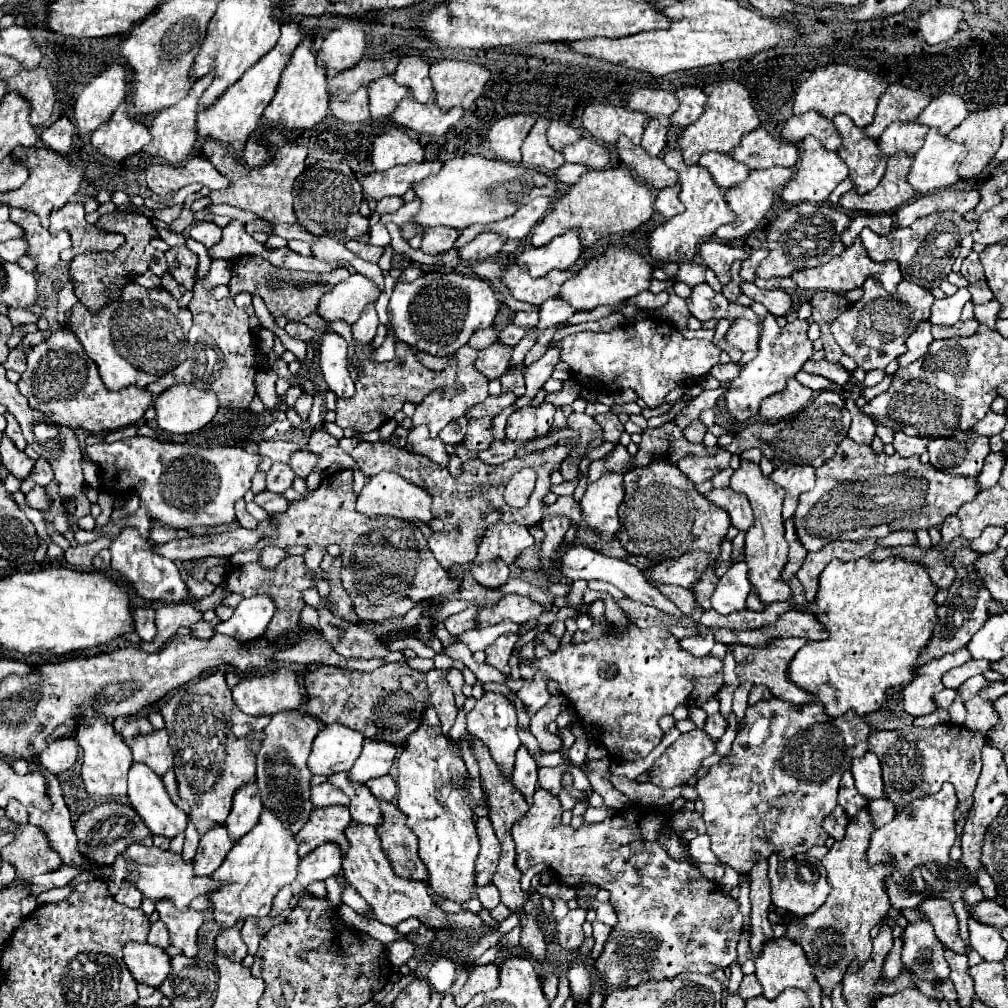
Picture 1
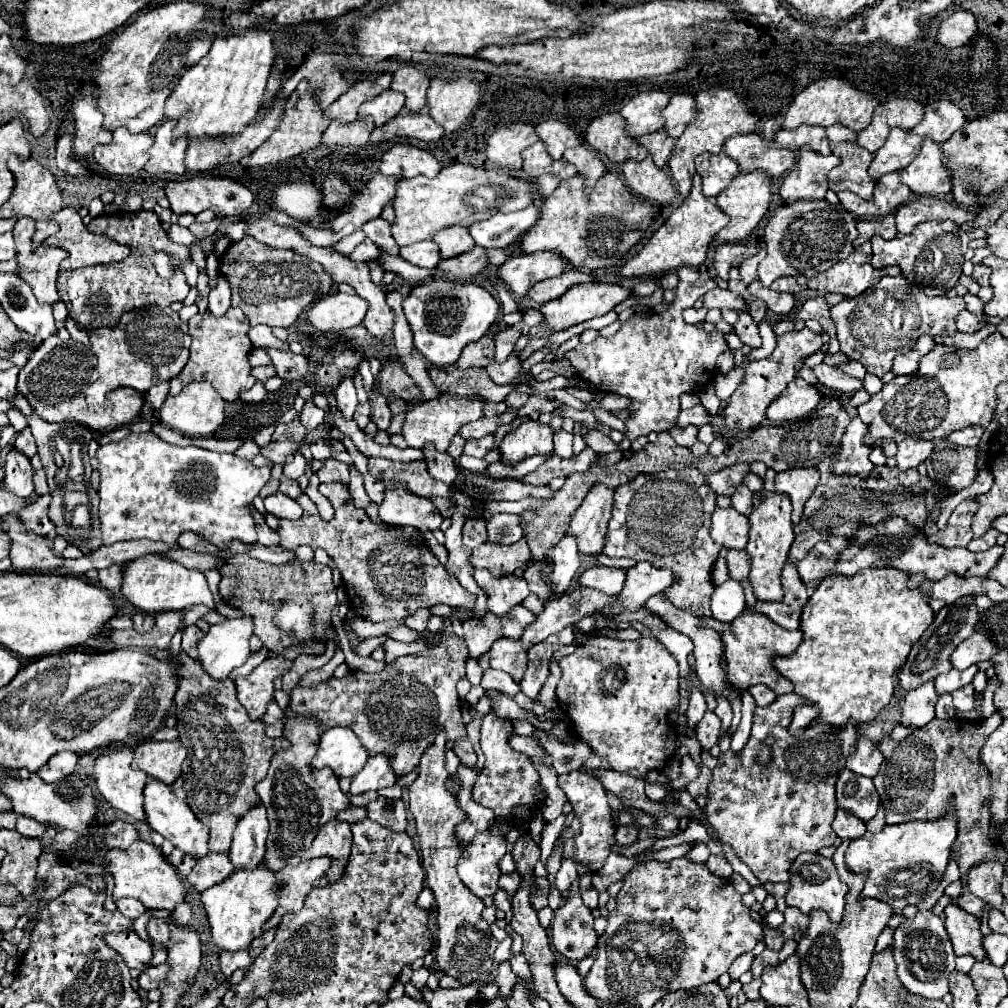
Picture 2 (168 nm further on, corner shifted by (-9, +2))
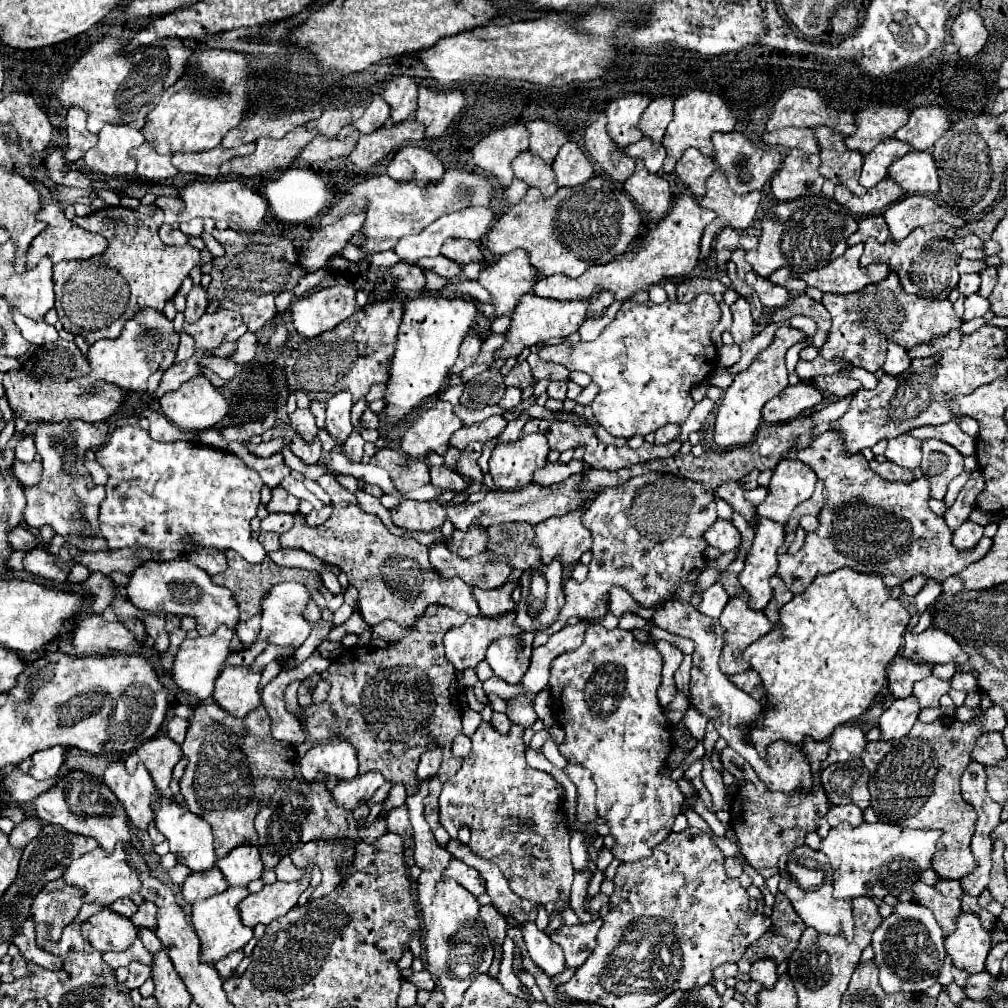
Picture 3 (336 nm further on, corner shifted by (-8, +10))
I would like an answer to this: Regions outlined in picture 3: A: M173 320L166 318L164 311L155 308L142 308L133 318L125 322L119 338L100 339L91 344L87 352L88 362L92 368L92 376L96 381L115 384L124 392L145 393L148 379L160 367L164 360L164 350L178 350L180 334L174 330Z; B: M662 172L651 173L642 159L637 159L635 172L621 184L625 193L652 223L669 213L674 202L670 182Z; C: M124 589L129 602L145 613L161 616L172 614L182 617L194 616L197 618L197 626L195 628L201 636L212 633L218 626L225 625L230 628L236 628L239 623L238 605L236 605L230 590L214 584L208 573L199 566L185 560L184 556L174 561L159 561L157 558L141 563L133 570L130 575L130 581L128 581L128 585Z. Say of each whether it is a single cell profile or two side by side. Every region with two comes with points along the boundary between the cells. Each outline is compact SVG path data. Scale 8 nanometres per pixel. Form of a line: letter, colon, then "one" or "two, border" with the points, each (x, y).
A: one
B: one
C: one

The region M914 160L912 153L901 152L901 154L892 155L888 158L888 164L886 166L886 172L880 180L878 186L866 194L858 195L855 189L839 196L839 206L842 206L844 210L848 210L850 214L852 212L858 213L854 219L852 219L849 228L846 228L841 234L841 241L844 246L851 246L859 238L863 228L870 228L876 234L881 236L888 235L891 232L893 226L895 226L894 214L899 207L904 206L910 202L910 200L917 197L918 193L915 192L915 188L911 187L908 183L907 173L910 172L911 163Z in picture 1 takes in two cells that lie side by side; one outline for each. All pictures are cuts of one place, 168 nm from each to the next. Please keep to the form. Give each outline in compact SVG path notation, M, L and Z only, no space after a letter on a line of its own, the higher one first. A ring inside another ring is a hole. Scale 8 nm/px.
M901 152L901 154L892 155L888 158L888 164L886 166L886 172L880 180L878 186L866 194L858 195L855 189L839 196L839 206L842 206L844 210L848 210L850 214L852 212L863 214L880 214L880 213L893 213L910 202L910 200L917 197L918 193L915 192L915 188L911 187L908 183L907 173L910 172L911 163L914 160L912 153Z
M858 213L852 219L849 228L846 228L841 234L841 241L844 246L851 246L859 238L863 228L870 228L876 234L881 236L888 235L895 226L894 214L880 213L880 214L863 214Z

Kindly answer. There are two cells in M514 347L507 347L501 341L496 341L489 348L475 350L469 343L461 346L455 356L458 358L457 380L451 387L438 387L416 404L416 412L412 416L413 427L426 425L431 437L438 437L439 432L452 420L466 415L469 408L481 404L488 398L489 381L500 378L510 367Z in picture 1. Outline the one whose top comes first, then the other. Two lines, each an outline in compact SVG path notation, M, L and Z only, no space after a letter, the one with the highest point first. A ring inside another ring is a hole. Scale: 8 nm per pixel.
M496 341L489 348L478 351L478 358L474 366L489 379L500 378L506 369L510 367L510 361L514 347L507 347L501 341Z
M469 343L461 346L457 350L455 356L458 358L458 372L457 380L451 387L438 387L433 392L416 404L416 412L412 416L413 427L426 425L428 427L431 437L438 437L439 432L447 426L452 420L461 418L466 415L469 408L474 407L475 404L481 404L483 400L488 398L489 379L474 366L478 358L478 350L471 348Z

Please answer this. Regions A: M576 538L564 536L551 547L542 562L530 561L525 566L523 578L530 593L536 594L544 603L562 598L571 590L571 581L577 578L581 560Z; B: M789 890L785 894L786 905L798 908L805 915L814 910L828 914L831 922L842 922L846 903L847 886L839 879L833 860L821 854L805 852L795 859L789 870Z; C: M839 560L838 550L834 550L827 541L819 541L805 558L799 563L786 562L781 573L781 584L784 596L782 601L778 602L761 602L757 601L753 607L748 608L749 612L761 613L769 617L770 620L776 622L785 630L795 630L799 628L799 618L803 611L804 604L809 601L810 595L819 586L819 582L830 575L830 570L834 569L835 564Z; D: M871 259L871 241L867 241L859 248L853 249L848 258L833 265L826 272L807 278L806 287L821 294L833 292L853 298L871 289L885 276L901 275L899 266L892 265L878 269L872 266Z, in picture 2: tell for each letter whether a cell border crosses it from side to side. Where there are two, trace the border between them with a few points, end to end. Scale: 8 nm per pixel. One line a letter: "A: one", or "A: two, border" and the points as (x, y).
A: one
B: one
C: two, border (796, 563), (797, 573), (810, 594)
D: one

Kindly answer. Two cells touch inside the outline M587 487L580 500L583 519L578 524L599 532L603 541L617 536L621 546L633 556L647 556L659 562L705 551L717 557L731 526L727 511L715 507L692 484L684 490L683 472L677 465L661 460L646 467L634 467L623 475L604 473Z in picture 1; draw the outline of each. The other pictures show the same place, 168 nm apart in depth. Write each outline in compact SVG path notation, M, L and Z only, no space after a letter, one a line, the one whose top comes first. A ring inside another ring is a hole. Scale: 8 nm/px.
M658 460L647 464L646 467L627 470L623 474L623 480L626 492L618 510L622 527L615 536L620 539L621 546L630 555L647 556L657 562L678 558L695 551L705 551L712 557L719 555L720 545L731 526L730 515L727 515L727 511L723 511L723 508L715 507L714 503L706 499L706 495L703 496L698 490L694 490L692 484L688 490L684 490L684 474L677 465Z
M607 472L587 487L580 500L583 519L578 524L599 532L603 541L609 540L622 527L618 510L626 492L623 475Z

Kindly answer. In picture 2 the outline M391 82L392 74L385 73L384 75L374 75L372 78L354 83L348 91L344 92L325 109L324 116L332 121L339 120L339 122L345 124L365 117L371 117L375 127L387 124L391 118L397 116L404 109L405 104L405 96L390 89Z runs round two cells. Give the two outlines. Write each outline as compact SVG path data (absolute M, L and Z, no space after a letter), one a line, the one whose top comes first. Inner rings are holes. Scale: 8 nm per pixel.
M385 73L354 83L348 91L344 92L325 109L324 116L332 121L339 120L345 124L354 122L355 119L358 119L358 109L361 105L384 91L390 90L391 82L392 74Z
M386 90L375 98L364 102L358 109L358 119L371 117L375 127L387 124L404 109L405 96L394 90Z

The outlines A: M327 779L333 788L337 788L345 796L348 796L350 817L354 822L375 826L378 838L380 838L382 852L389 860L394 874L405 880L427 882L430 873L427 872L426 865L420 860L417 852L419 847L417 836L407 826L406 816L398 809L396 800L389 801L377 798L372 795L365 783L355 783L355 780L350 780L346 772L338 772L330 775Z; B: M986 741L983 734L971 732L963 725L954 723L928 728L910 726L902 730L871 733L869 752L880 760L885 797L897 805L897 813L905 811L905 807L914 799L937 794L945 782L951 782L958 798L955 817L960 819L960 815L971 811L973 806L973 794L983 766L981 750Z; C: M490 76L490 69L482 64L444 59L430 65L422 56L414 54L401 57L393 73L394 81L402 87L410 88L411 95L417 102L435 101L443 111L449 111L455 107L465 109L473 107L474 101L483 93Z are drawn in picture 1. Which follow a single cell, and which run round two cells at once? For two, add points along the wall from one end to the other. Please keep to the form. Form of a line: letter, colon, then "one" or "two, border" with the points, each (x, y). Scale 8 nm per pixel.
A: two, border (379, 799), (378, 805), (381, 822), (375, 827)
B: one
C: two, border (431, 65), (428, 74), (433, 86), (435, 100)

